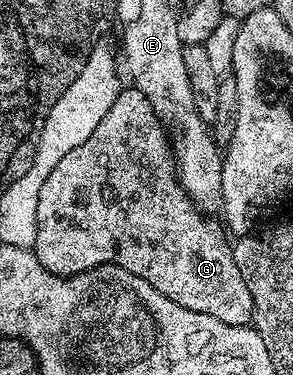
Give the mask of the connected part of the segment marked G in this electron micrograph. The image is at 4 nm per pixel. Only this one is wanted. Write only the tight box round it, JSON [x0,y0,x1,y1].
[34,86,256,326]

